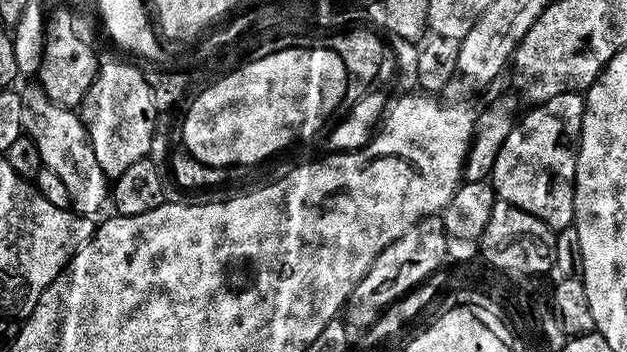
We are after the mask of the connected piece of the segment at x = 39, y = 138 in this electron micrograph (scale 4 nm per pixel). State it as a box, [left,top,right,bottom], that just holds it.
[19,85,110,217]

